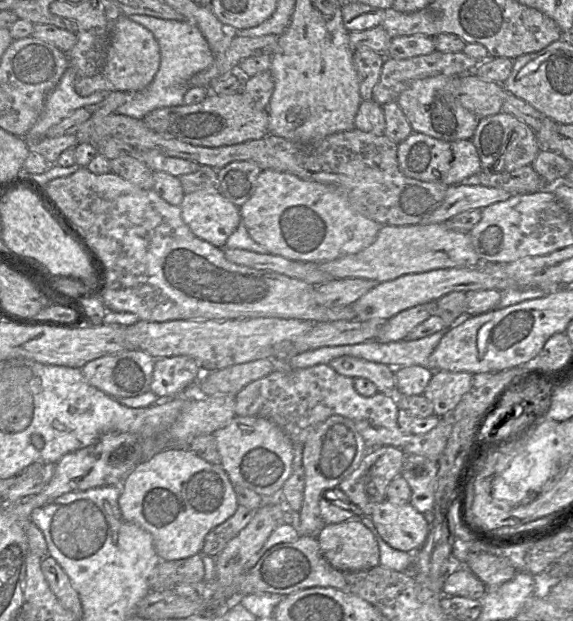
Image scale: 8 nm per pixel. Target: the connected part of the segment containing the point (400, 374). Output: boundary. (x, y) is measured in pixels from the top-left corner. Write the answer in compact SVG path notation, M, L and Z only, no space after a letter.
M420 365L402 366L395 370L395 395L398 399L423 394L434 371Z

